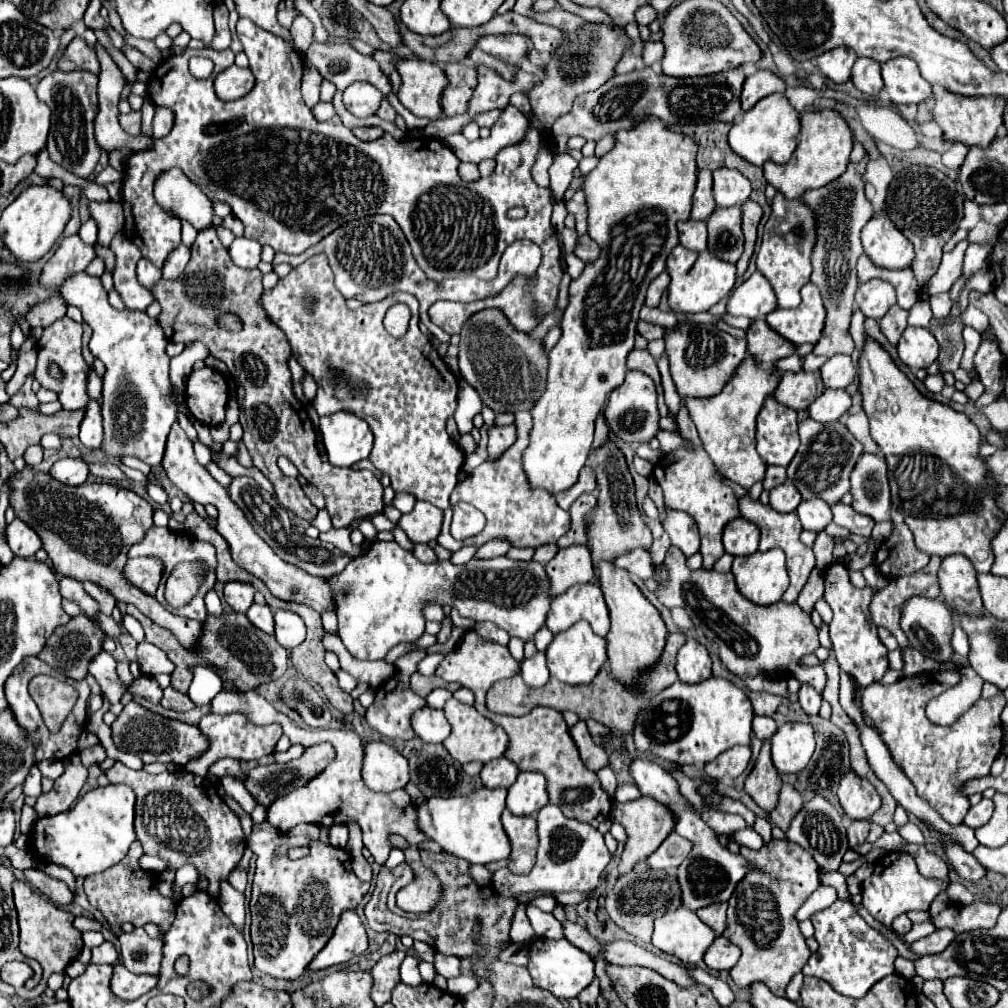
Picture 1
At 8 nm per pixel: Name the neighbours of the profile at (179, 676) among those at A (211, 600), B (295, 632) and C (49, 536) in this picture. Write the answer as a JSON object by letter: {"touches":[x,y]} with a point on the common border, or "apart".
{"A":{"touches":[215,614]},"B":{"touches":[280,644]},"C":{"touches":[177,637]}}

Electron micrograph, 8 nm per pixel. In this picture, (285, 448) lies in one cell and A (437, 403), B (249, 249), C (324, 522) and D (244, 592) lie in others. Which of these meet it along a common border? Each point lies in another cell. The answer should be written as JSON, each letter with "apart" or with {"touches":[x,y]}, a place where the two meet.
{"A":{"touches":[279,328]},"B":{"touches":[238,265]},"C":{"touches":[330,517]},"D":"apart"}

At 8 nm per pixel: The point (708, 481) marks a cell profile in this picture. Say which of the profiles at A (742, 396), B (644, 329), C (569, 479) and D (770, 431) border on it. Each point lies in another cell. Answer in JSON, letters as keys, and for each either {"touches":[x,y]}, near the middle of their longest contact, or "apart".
{"A":{"touches":[712,461]},"B":"apart","C":"apart","D":"apart"}

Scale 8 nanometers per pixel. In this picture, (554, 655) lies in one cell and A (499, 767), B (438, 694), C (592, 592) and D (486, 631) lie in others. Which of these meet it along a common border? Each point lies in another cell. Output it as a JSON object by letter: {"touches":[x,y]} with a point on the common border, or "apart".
{"A":"apart","B":"apart","C":{"touches":[587,624]},"D":"apart"}

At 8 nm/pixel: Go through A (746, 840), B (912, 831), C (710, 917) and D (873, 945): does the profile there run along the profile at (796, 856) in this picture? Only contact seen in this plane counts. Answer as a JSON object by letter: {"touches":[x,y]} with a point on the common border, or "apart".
{"A":{"touches":[752,849]},"B":"apart","C":{"touches":[725,919]},"D":{"touches":[806,962]}}

